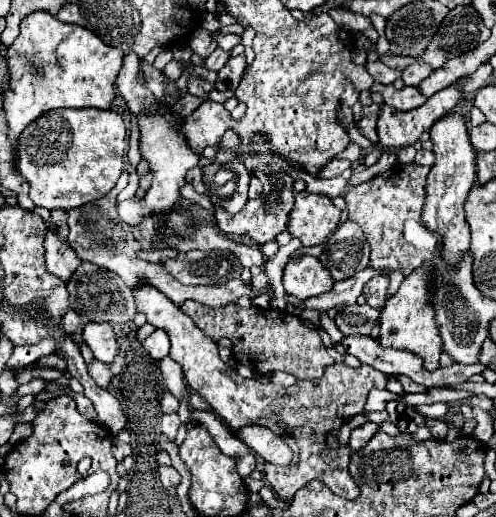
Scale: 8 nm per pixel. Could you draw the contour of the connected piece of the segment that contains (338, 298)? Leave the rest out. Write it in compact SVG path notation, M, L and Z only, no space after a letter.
M368 265L366 269L358 271L354 277L348 277L348 279L344 279L344 281L338 281L338 283L332 287L332 291L328 291L328 293L316 297L316 299L306 299L304 303L300 303L300 301L292 299L292 295L286 295L286 301L288 301L288 303L294 303L294 305L298 305L298 307L308 307L308 309L318 309L318 311L328 311L328 309L338 307L338 305L354 305L356 299L358 299L360 293L362 293L364 285L366 285L374 275L378 275L378 273L382 273L382 271L376 271L374 267Z

